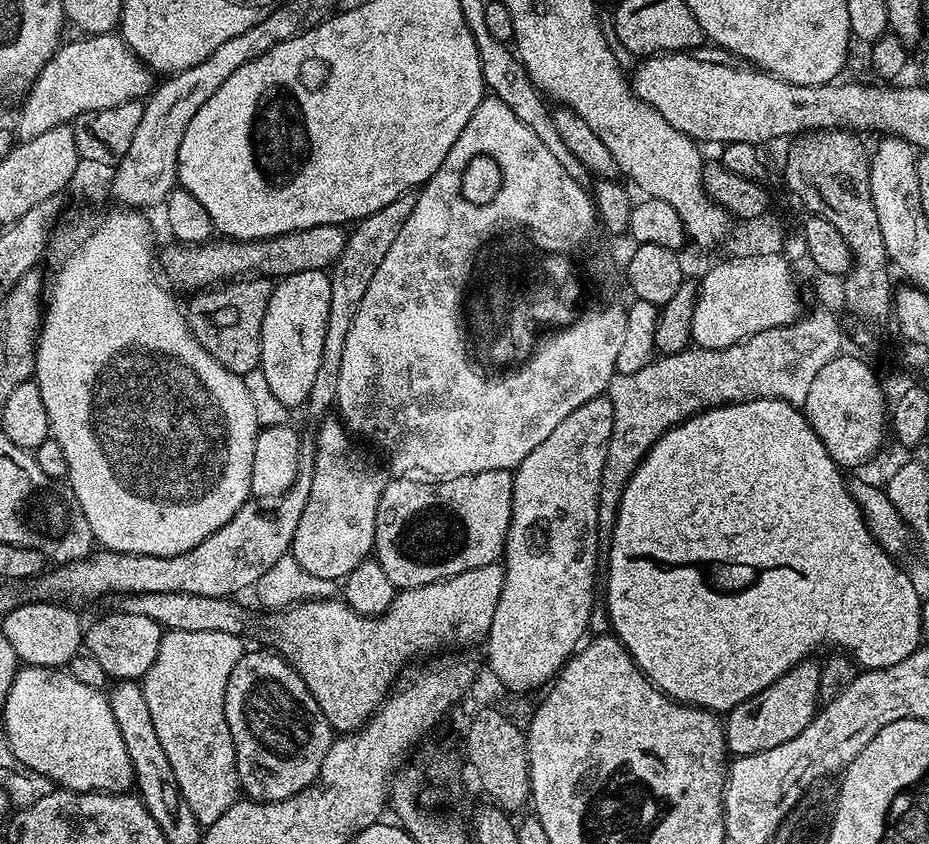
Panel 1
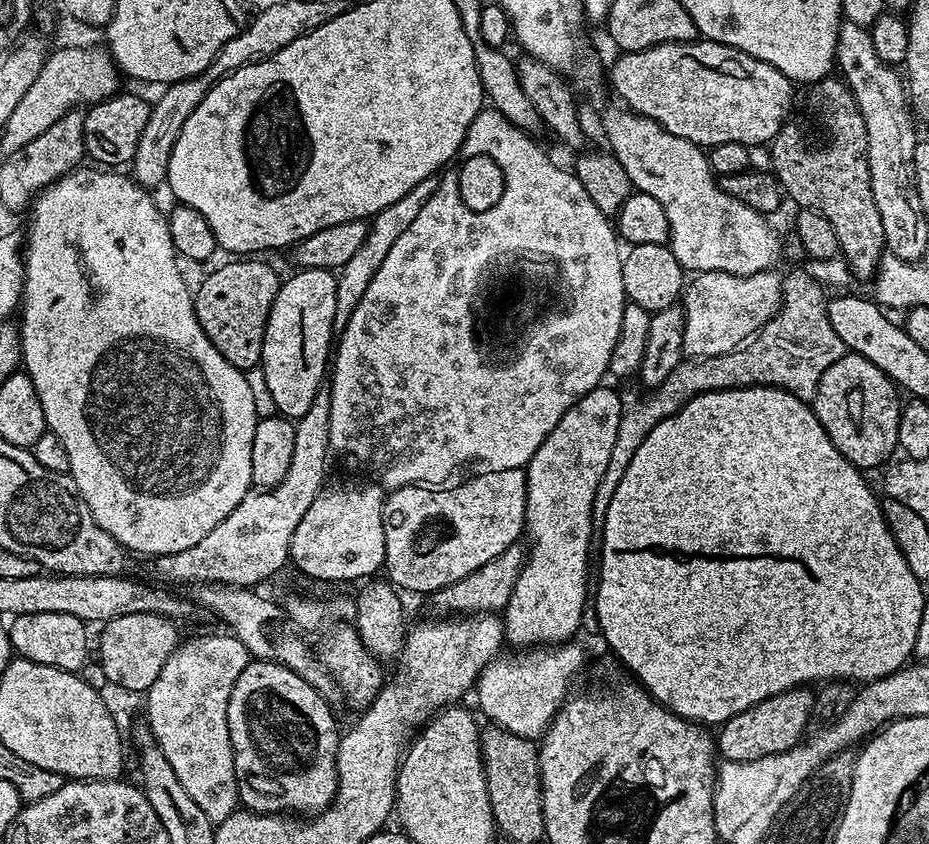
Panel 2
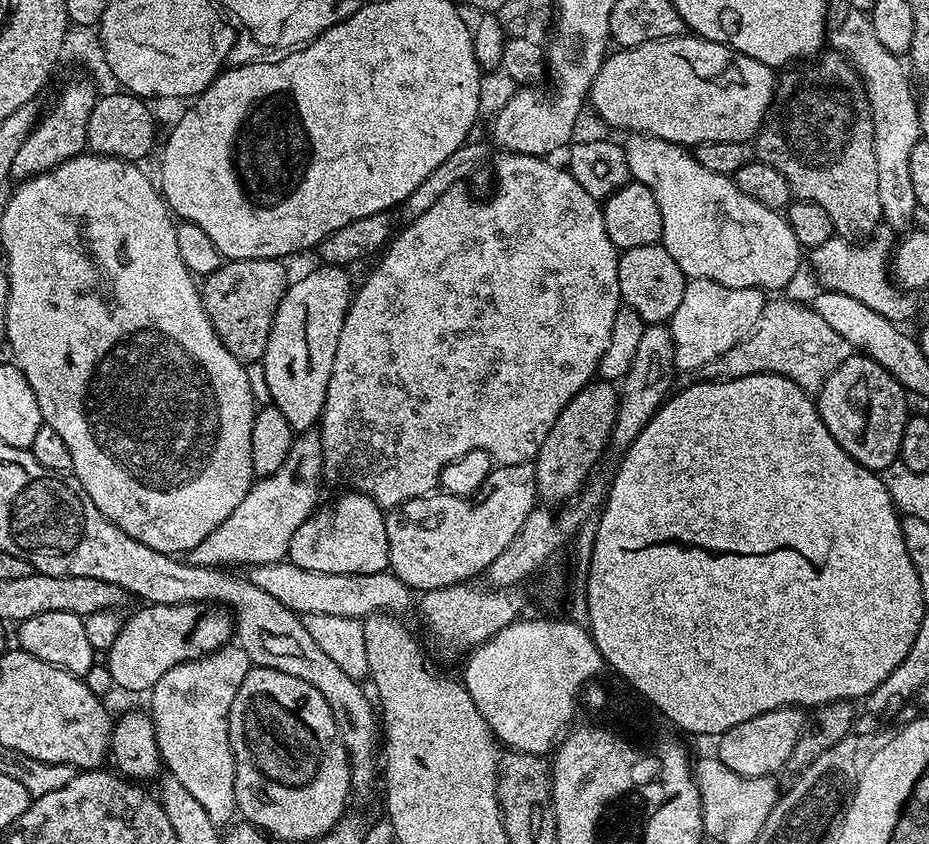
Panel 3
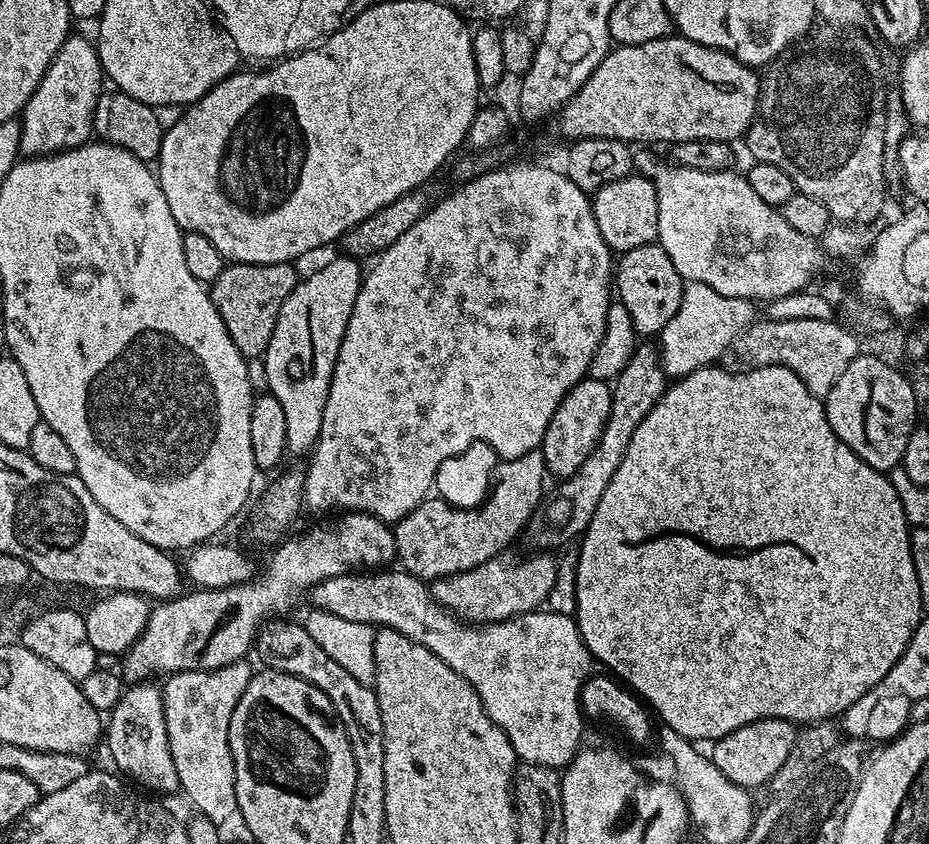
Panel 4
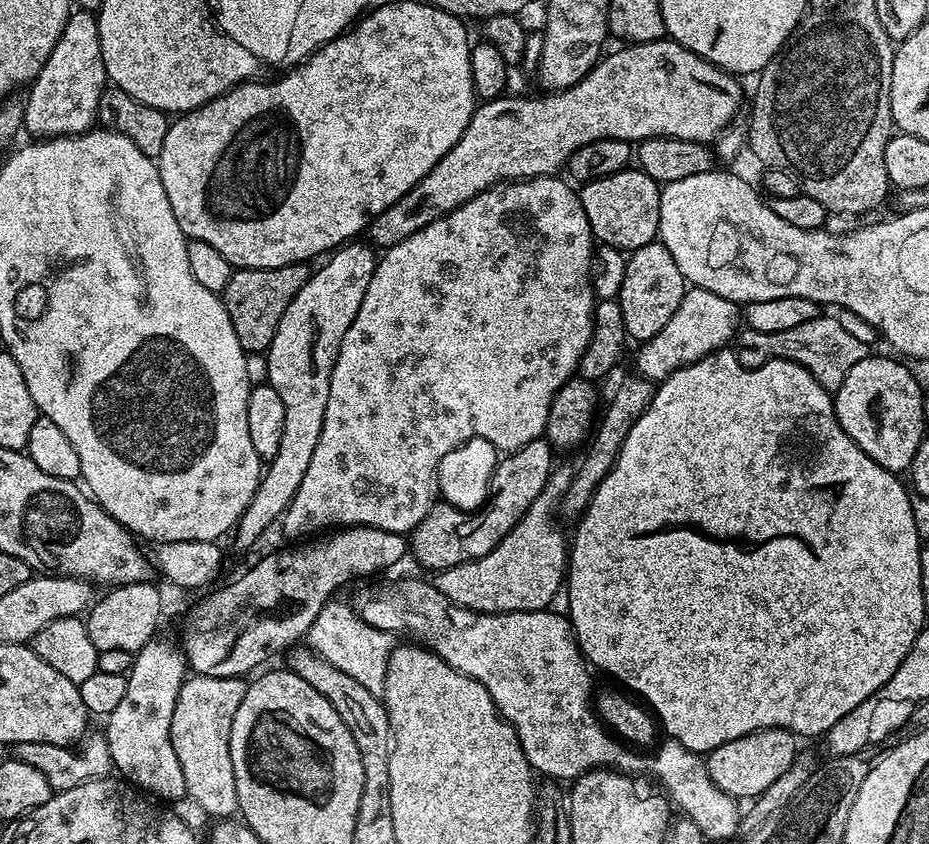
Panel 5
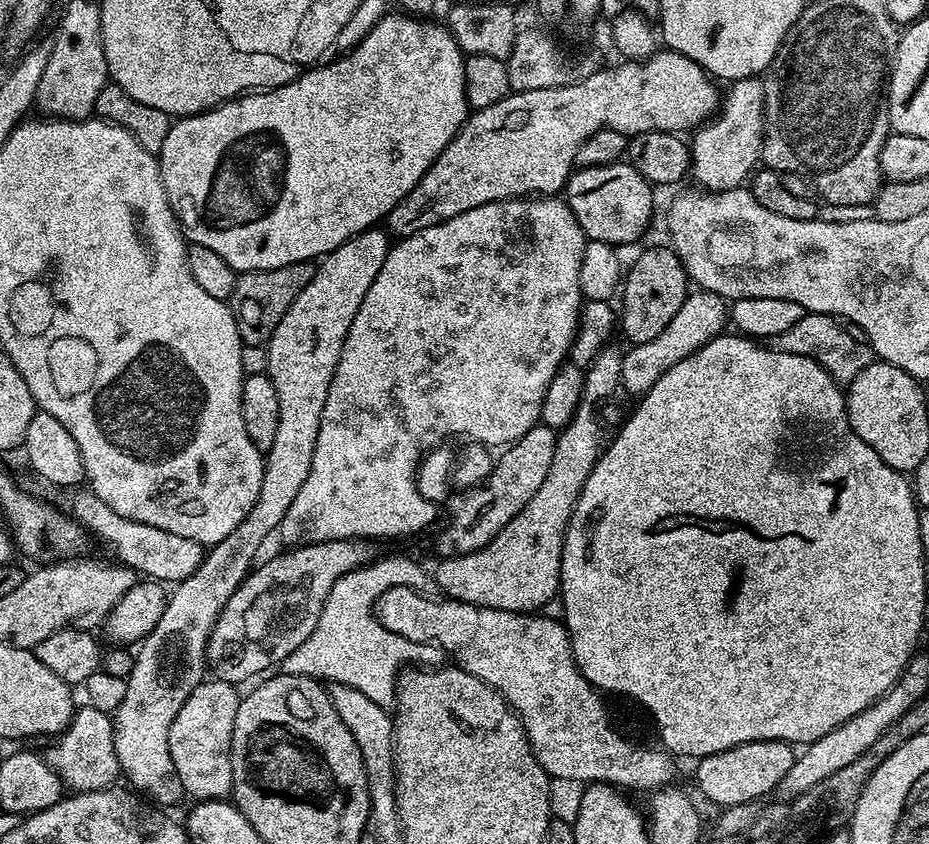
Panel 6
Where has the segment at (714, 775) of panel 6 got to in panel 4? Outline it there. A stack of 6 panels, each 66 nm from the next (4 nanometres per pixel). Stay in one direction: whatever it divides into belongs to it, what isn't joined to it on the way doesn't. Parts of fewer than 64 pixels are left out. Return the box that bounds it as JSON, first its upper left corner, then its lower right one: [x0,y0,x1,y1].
[710,718,797,790]

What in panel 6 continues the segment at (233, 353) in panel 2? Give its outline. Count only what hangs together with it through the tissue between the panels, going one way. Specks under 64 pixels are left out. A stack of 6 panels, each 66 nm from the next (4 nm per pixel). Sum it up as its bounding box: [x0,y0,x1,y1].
[230,260,316,345]

